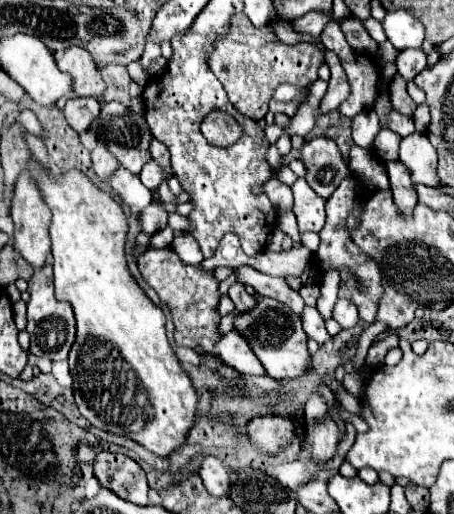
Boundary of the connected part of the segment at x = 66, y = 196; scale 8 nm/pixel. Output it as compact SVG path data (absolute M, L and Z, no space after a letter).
M34 159L28 163L28 169L38 181L38 187L42 189L42 195L52 211L50 237L56 297L60 301L72 303L76 315L78 335L68 357L76 405L80 413L92 423L92 427L128 437L148 451L168 457L186 441L190 429L194 427L198 395L190 383L188 373L180 367L180 361L168 343L164 311L148 299L126 265L124 243L128 233L128 217L122 205L108 191L96 187L84 173L70 171L54 177Z

